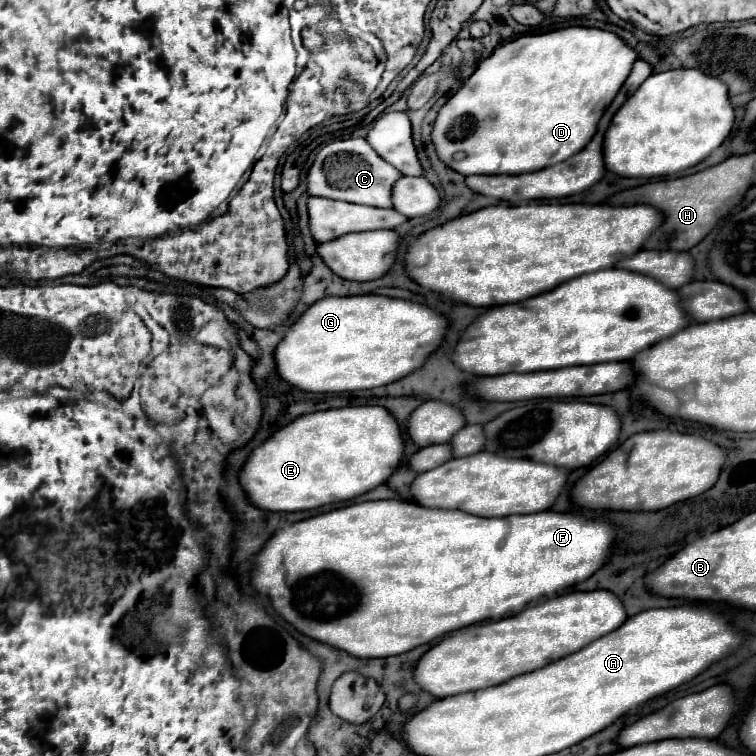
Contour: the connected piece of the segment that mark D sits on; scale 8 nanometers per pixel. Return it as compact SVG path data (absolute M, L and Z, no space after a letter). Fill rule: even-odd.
M570 26L570 28L552 30L552 32L544 32L544 34L526 34L526 36L512 40L512 42L506 42L506 44L498 46L492 52L492 56L488 56L486 60L482 60L478 64L476 72L462 84L462 88L438 112L438 118L436 118L434 130L432 130L432 142L436 146L436 154L446 166L450 166L452 170L456 170L464 176L470 176L470 174L524 174L524 172L554 166L556 162L562 162L562 160L570 158L572 154L580 152L590 142L590 138L596 134L596 126L598 126L598 120L600 120L604 108L616 98L616 94L620 92L628 74L632 72L632 66L636 60L638 60L638 52L634 48L624 44L622 38L618 38L616 34L600 30L600 28ZM458 152L464 152L466 156L462 160L456 160Z

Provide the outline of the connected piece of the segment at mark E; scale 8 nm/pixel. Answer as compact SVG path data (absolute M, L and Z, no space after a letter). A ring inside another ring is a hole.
M356 406L296 418L256 448L240 484L262 510L298 512L358 498L384 484L402 464L404 440L396 418L382 406Z

